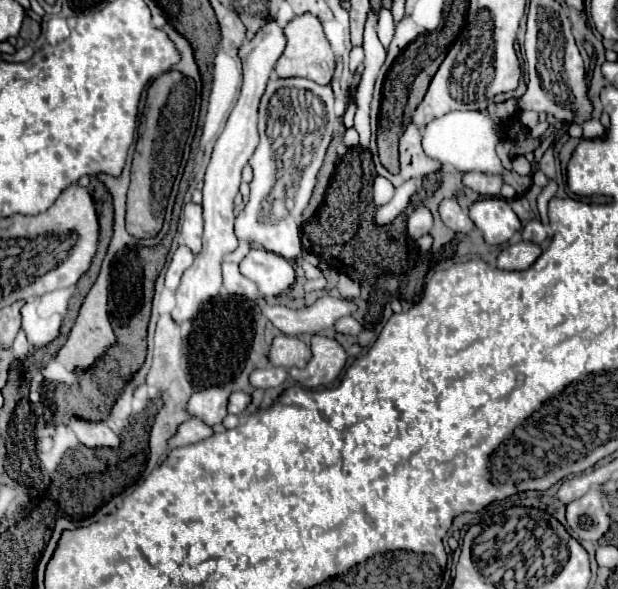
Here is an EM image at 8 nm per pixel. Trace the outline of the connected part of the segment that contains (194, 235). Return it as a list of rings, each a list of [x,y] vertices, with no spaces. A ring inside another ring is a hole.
[[[187,203],[183,209],[183,227],[181,227],[181,237],[185,245],[193,251],[199,253],[201,249],[201,233],[203,233],[203,217],[201,217],[201,205],[197,203]]]

